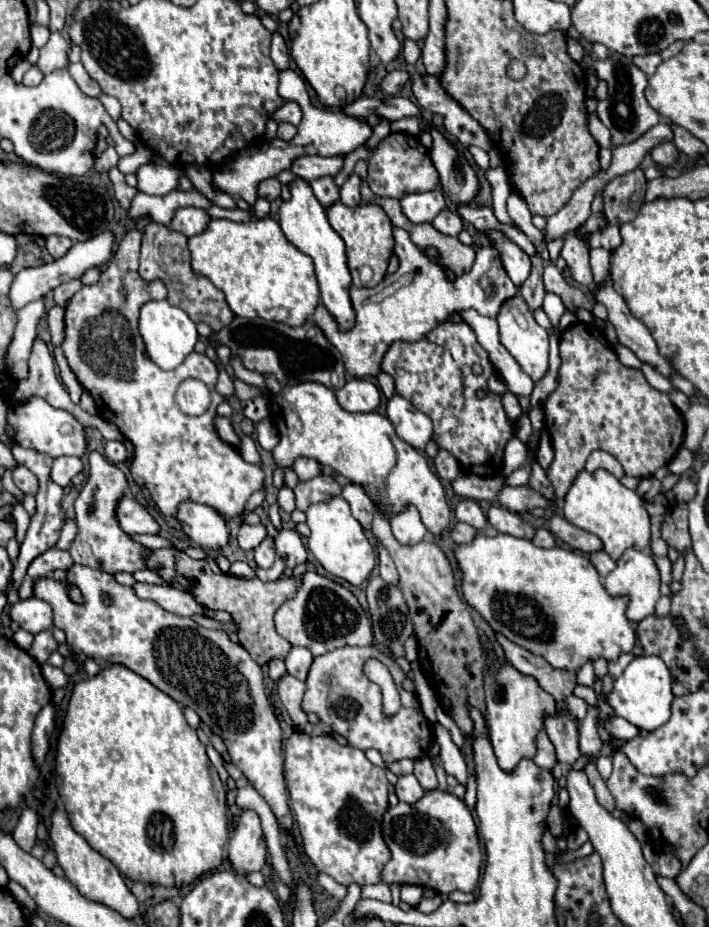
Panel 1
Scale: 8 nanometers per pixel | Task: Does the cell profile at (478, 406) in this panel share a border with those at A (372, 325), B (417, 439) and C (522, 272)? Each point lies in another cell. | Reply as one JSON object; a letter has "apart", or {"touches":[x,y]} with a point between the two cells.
{"A":{"touches":[400,340]},"B":{"touches":[418,410]},"C":"apart"}

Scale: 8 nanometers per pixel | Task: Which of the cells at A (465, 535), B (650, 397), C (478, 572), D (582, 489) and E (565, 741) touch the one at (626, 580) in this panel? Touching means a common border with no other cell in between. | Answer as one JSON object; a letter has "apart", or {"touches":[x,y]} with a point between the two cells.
{"A":"apart","B":"apart","C":{"touches":[619,596]},"D":{"touches":[630,548]},"E":"apart"}

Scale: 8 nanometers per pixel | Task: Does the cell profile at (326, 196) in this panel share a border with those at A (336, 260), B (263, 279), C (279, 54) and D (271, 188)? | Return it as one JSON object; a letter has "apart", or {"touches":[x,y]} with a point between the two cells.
{"A":{"touches":[315,196]},"B":"apart","C":"apart","D":"apart"}

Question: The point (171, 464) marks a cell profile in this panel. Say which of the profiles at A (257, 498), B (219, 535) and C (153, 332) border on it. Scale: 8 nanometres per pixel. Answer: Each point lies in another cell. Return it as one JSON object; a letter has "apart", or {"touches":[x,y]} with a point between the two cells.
{"A":{"touches":[249,498]},"B":{"touches":[202,503]},"C":{"touches":[144,342]}}

